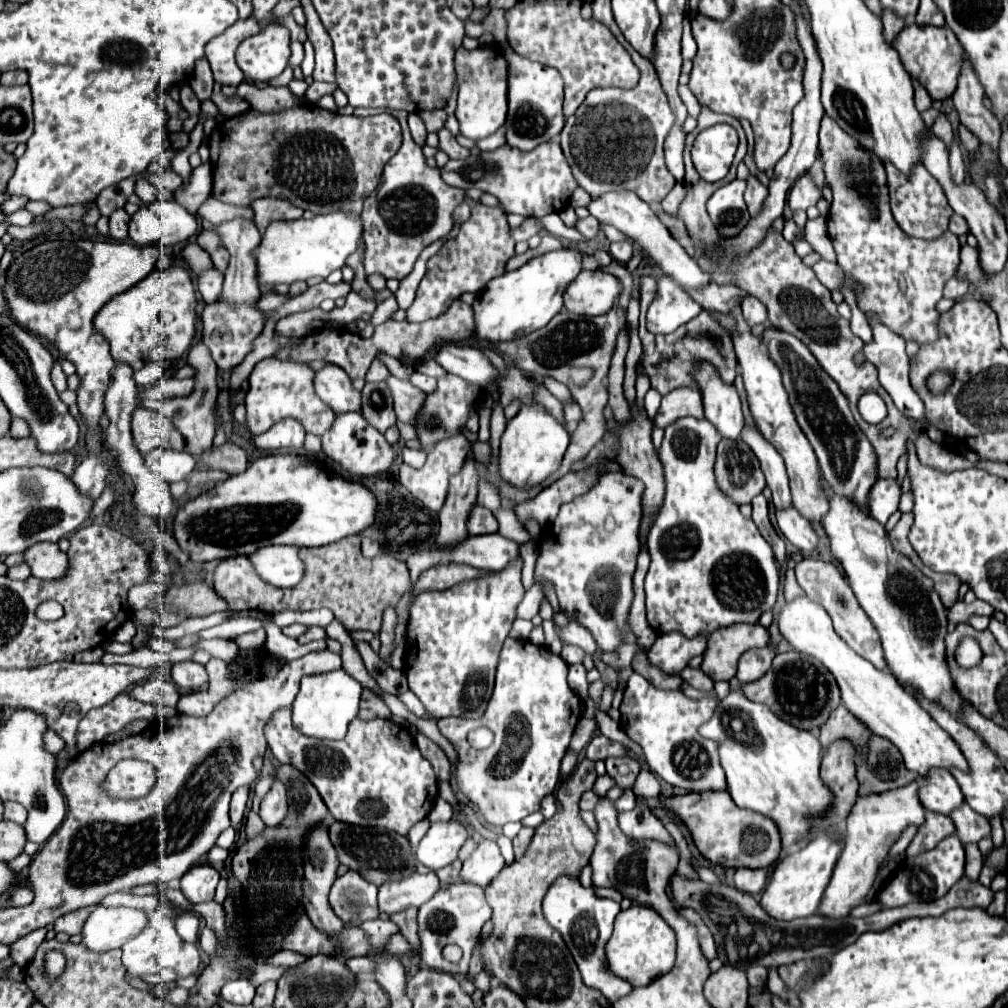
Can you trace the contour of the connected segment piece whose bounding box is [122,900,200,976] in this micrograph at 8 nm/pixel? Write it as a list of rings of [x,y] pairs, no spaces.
[[[162,900],[162,904],[154,912],[148,912],[146,930],[122,946],[122,964],[126,966],[128,974],[132,974],[132,976],[158,974],[162,968],[172,968],[180,976],[196,974],[198,964],[200,964],[200,952],[194,944],[186,944],[178,936],[174,922],[172,922],[172,914],[176,914],[174,906],[168,900]]]

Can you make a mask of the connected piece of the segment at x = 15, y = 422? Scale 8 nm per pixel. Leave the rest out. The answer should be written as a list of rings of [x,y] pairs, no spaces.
[[[12,418],[12,426],[10,426],[10,436],[12,438],[26,438],[28,436],[28,428],[26,422],[22,422],[20,418]]]

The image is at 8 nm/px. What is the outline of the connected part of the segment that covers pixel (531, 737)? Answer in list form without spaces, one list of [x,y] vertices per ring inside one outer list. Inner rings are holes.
[[[508,638],[500,652],[500,662],[496,670],[494,692],[488,702],[486,714],[480,720],[468,718],[442,718],[438,722],[440,732],[452,742],[458,752],[458,762],[454,764],[454,780],[458,790],[464,794],[470,806],[474,806],[482,818],[502,828],[508,822],[520,822],[528,814],[540,808],[540,800],[554,792],[560,782],[560,762],[568,750],[574,726],[582,716],[582,700],[566,682],[568,664],[552,654],[546,646],[536,646],[530,640],[514,640]],[[478,726],[488,726],[494,732],[494,744],[486,750],[474,750],[468,746],[466,734]]]

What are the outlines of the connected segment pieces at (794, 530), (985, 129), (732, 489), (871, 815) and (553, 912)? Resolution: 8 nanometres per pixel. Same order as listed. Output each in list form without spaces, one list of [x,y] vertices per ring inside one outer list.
[[[796,508],[776,512],[776,520],[786,540],[790,540],[802,554],[812,554],[818,550],[818,534]]]
[[[964,66],[958,80],[958,90],[952,94],[952,102],[960,114],[960,122],[972,134],[976,134],[982,146],[990,146],[990,150],[996,154],[1002,126],[992,110],[984,106],[984,88],[976,78],[972,66]]]
[[[740,438],[718,444],[714,474],[720,490],[738,504],[748,504],[766,486],[758,458]]]
[[[912,782],[904,786],[902,790],[890,790],[890,794],[878,794],[874,798],[858,796],[858,802],[854,804],[854,810],[850,812],[850,818],[846,820],[848,826],[844,834],[844,850],[838,858],[832,880],[826,888],[820,914],[826,914],[826,918],[848,916],[848,912],[868,896],[874,884],[878,866],[884,862],[884,858],[888,856],[888,850],[900,838],[900,834],[910,824],[914,824],[916,828],[924,824],[926,810],[918,798],[918,788],[920,788],[918,782]]]
[[[566,876],[558,878],[550,886],[550,890],[544,898],[544,916],[550,922],[550,926],[554,926],[562,934],[564,942],[568,944],[568,948],[580,968],[582,980],[586,982],[586,986],[600,990],[610,1004],[618,1002],[620,998],[628,996],[634,990],[634,986],[630,982],[626,982],[624,978],[616,976],[610,970],[608,960],[606,960],[606,942],[612,936],[612,924],[614,924],[618,912],[620,912],[618,902],[608,900],[608,898],[598,898],[594,894],[594,888],[584,888],[584,886],[580,886],[578,880],[572,880]]]

